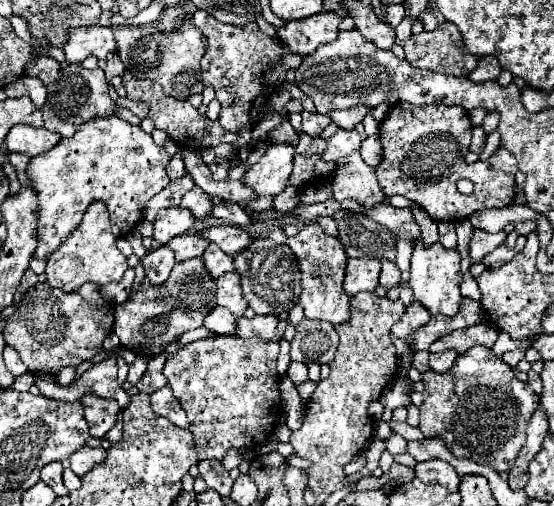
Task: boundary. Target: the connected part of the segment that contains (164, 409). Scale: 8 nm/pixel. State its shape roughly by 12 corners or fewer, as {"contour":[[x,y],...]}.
{"contour":[[168,386],[152,396],[152,410],[180,428],[190,428],[184,408]]}

